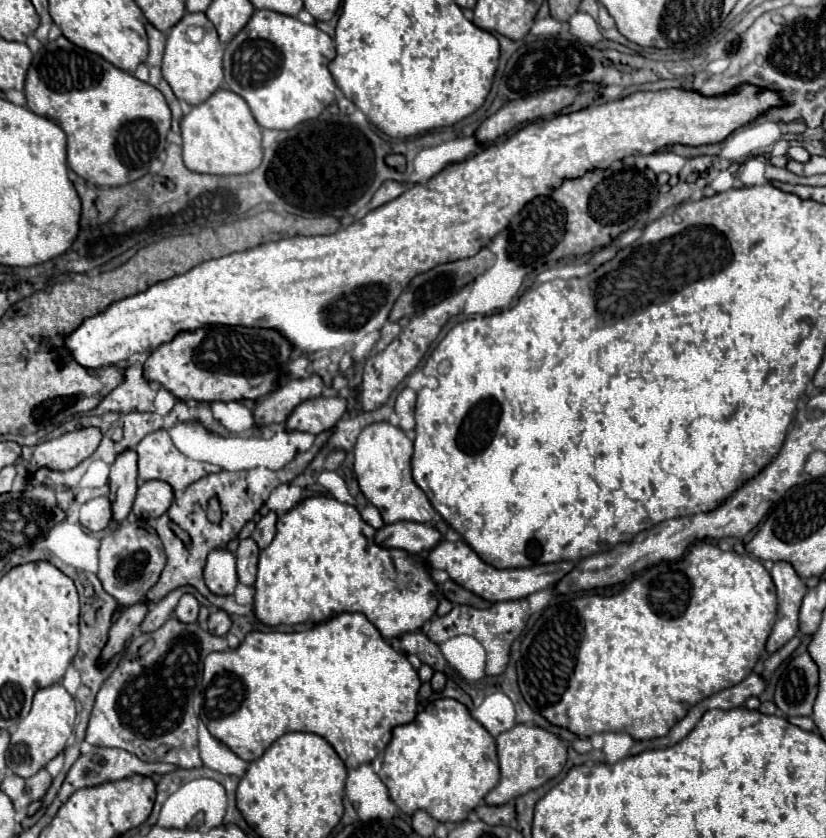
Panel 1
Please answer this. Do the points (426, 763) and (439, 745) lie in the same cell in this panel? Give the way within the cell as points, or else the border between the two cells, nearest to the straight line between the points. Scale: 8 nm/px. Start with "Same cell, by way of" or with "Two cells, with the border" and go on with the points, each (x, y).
Same cell, by way of (435, 755)

